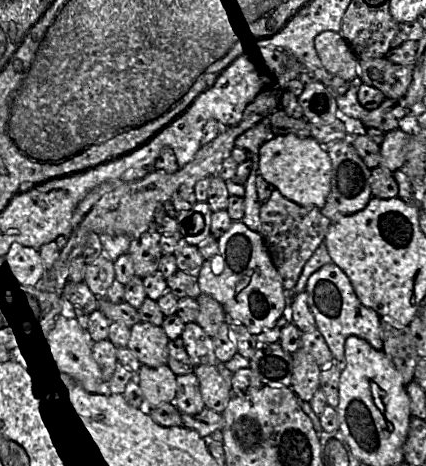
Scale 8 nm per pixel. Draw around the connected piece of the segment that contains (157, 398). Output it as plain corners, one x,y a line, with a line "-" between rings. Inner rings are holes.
168,364
156,368
141,365
136,376
147,407
156,407
173,401
177,376

